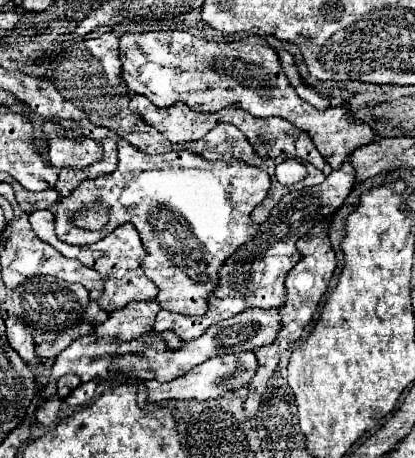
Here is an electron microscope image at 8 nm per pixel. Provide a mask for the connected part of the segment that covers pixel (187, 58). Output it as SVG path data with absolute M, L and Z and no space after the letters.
M173 30L123 34L119 42L125 86L147 96L159 108L181 102L195 112L219 112L233 106L247 110L257 118L285 118L309 132L317 150L331 164L331 168L339 168L349 160L349 154L355 148L377 138L365 122L349 122L349 114L343 106L321 112L301 100L283 74L279 56L275 58L275 50L259 36L239 42L205 42L189 32Z

